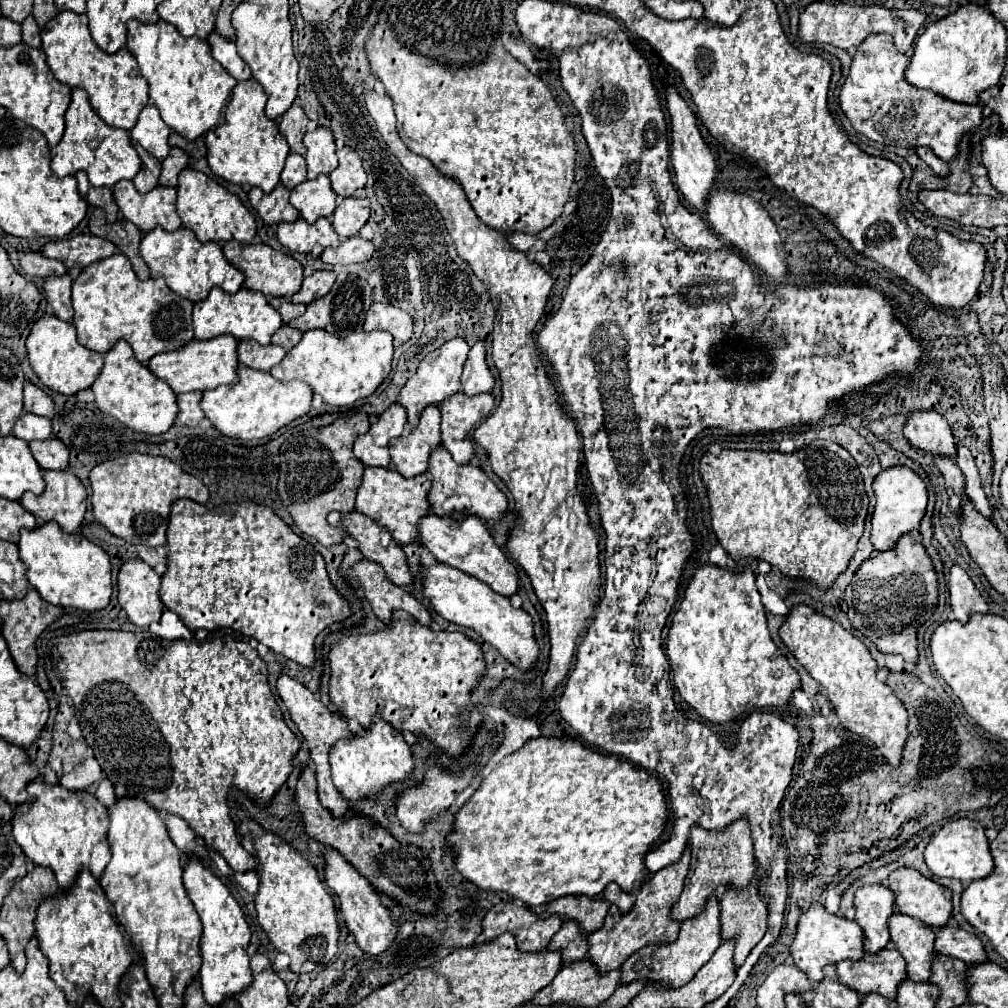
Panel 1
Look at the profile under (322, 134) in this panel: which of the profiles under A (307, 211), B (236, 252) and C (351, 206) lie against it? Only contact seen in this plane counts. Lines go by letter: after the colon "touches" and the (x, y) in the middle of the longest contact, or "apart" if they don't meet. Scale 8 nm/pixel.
A: touches (317, 175)
B: apart
C: apart

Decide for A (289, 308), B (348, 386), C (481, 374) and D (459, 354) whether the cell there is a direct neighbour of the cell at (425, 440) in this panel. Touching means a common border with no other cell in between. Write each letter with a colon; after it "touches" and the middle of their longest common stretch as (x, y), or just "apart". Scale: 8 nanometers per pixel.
A: apart
B: apart
C: apart
D: touches (419, 416)

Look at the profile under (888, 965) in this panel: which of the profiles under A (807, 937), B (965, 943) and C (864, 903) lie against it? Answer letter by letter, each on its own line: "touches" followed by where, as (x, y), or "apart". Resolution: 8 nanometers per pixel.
A: touches (851, 959)
B: apart
C: touches (877, 951)

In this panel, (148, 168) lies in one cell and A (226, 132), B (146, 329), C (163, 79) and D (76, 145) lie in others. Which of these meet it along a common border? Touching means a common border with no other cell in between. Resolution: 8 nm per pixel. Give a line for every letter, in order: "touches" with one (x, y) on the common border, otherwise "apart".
A: apart
B: apart
C: apart
D: touches (139, 158)

